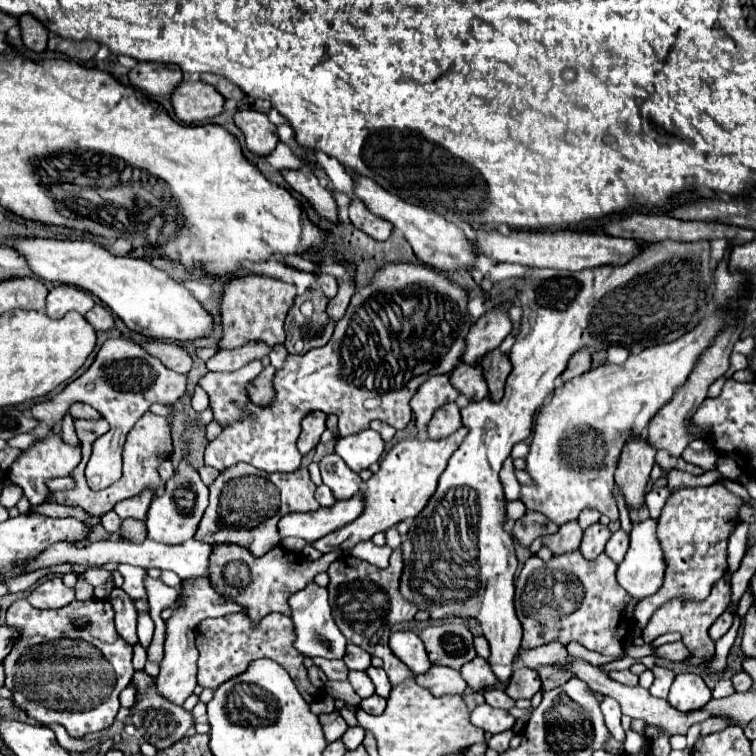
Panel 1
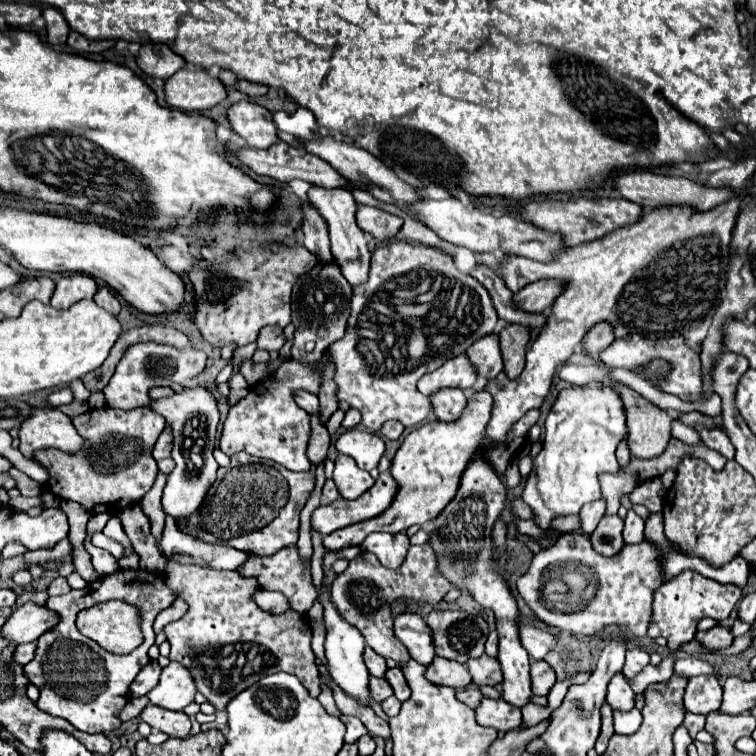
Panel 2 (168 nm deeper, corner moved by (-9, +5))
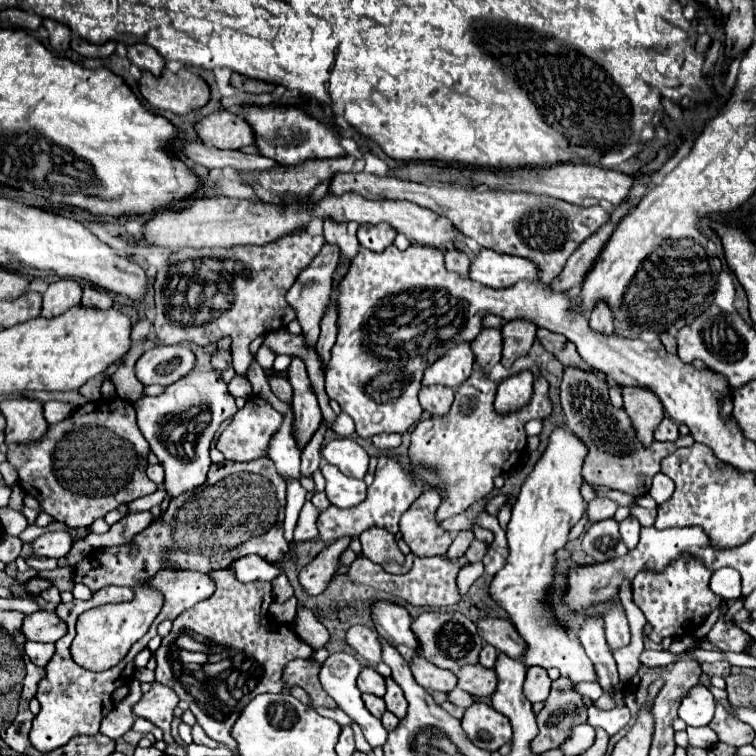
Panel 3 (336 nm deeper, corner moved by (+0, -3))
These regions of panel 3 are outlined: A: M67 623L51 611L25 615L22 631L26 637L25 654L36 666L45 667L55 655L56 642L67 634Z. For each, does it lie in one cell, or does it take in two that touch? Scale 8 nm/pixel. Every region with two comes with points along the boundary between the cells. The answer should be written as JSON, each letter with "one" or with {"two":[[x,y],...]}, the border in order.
{"A":{"two":[[28,641],[51,641],[55,643]]}}

